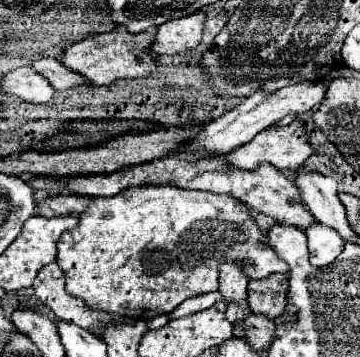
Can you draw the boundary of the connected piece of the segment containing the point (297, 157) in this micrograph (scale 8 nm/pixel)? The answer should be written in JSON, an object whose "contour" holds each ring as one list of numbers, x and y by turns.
{"contour":[[295,120,295,122,291,122,289,126,279,126,279,124,269,126,267,130,259,132,251,142,247,142,247,144,239,146,237,150,229,152,227,160,229,160,231,164,237,164,239,168,245,168,245,170,255,168,261,160,267,160,269,164,275,164,275,168,279,168,279,170,295,170,295,168,299,168,311,154,313,154,313,148,311,148,311,144,309,144,309,140,307,140,305,126,303,126,303,122]]}

